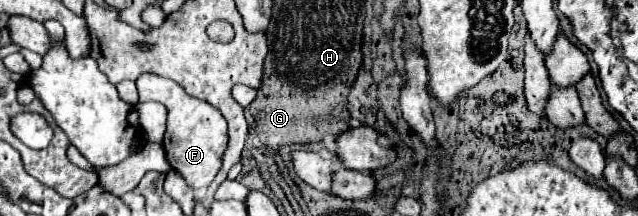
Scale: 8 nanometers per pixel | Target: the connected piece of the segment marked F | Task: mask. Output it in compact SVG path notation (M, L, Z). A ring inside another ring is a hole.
M141 75L137 79L137 89L141 101L157 101L167 107L167 131L163 139L163 147L167 151L167 159L175 171L179 171L195 191L207 189L215 175L221 169L223 153L227 149L227 121L225 117L209 103L195 99L183 91L175 81L157 77L157 75Z

